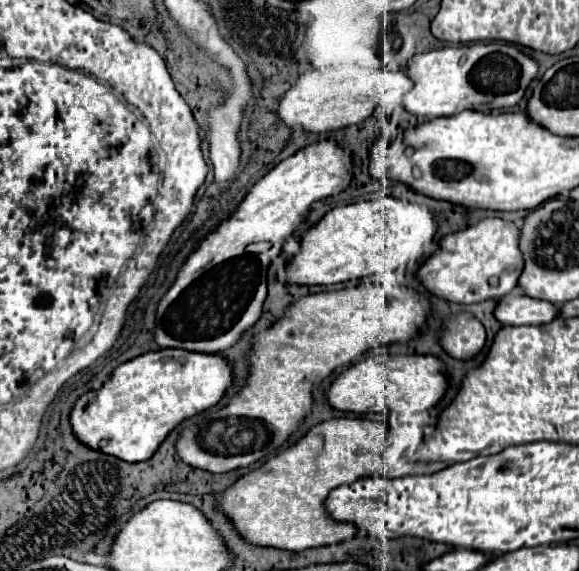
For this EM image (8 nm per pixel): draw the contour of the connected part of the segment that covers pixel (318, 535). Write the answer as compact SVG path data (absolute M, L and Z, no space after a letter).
M332 418L316 424L294 446L236 480L234 486L224 490L222 500L218 498L218 504L224 514L234 520L238 532L258 546L300 552L304 548L340 544L358 536L362 530L350 522L338 522L328 514L324 502L330 490L342 484L352 484L364 476L390 476L394 470L398 476L406 476L408 472L424 474L450 466L448 462L412 462L408 452L422 438L424 430L418 428L414 438L406 438L404 448L400 448L394 444L392 430L384 422L366 418Z

